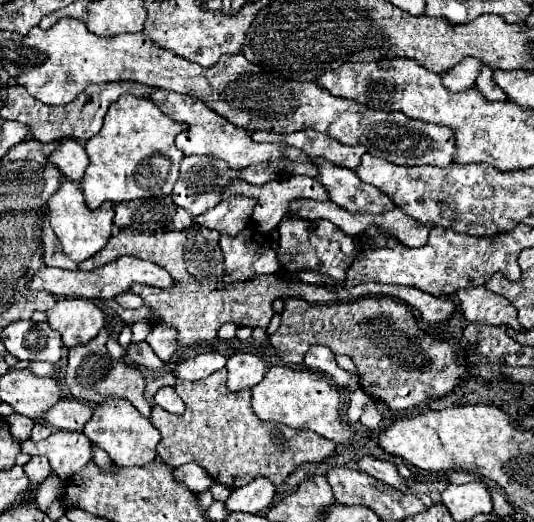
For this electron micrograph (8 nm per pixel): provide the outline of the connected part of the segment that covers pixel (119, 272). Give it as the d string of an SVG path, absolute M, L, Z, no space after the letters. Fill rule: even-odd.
M120 256L100 268L94 268L90 272L82 270L62 270L62 268L48 268L44 266L40 272L34 274L34 278L28 282L28 288L32 290L48 290L58 298L100 298L100 300L114 300L122 292L130 292L134 284L148 284L158 288L172 288L172 276L158 264L140 260L136 256Z

